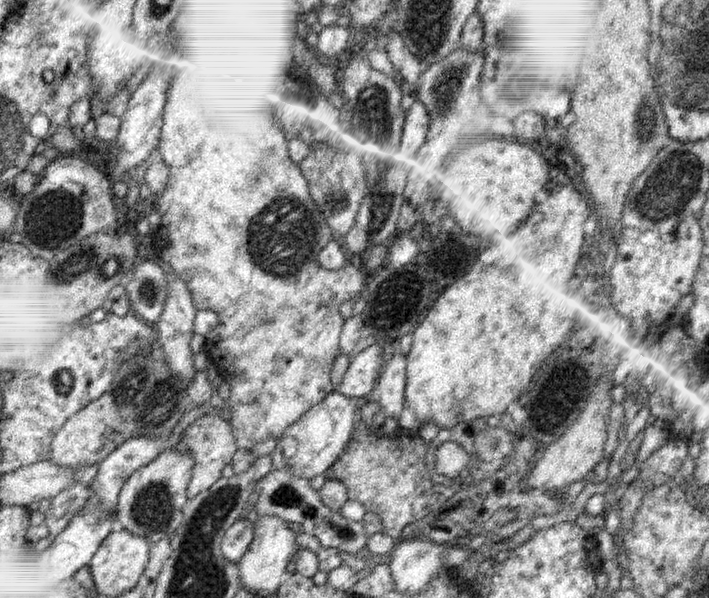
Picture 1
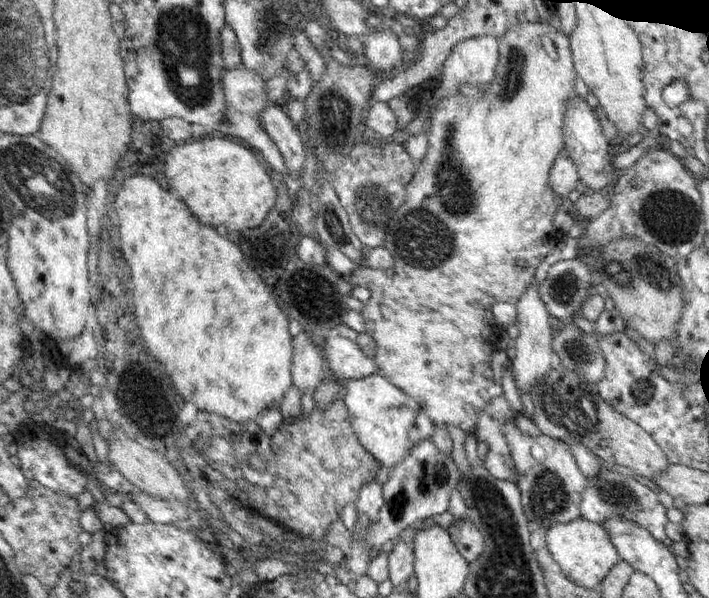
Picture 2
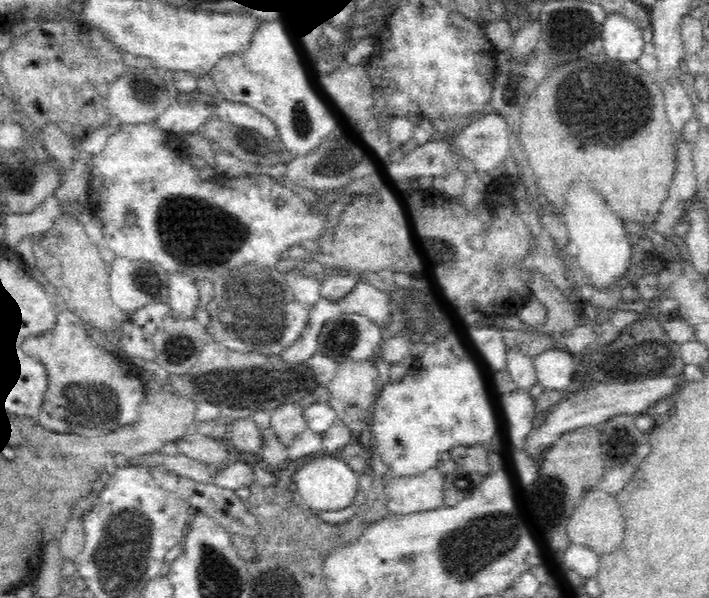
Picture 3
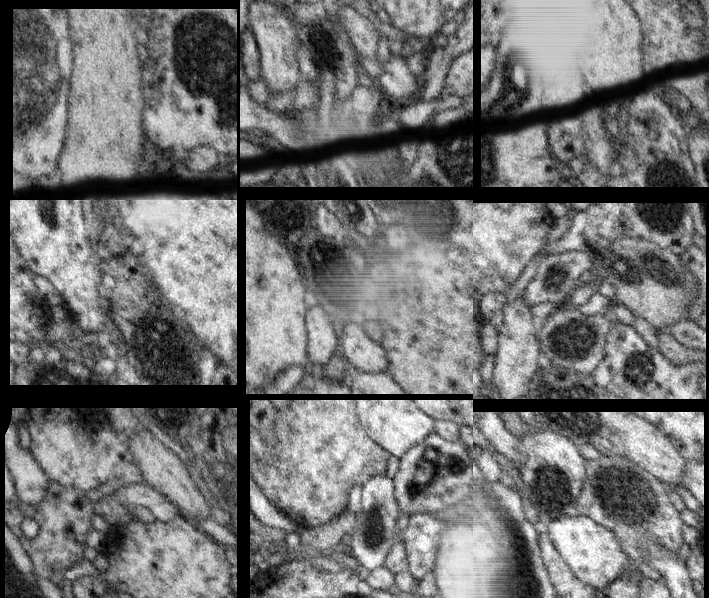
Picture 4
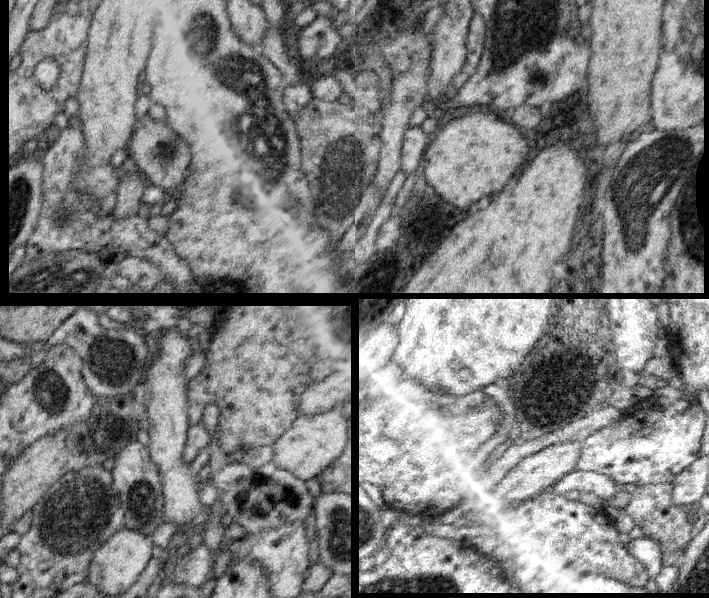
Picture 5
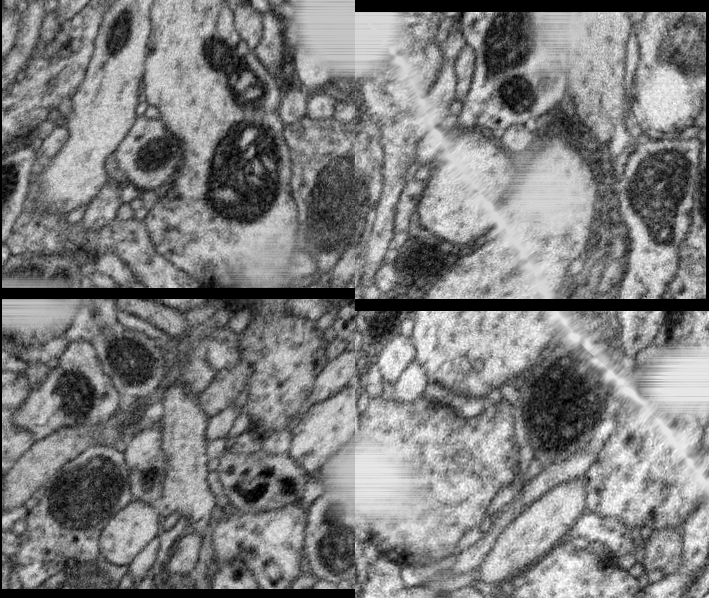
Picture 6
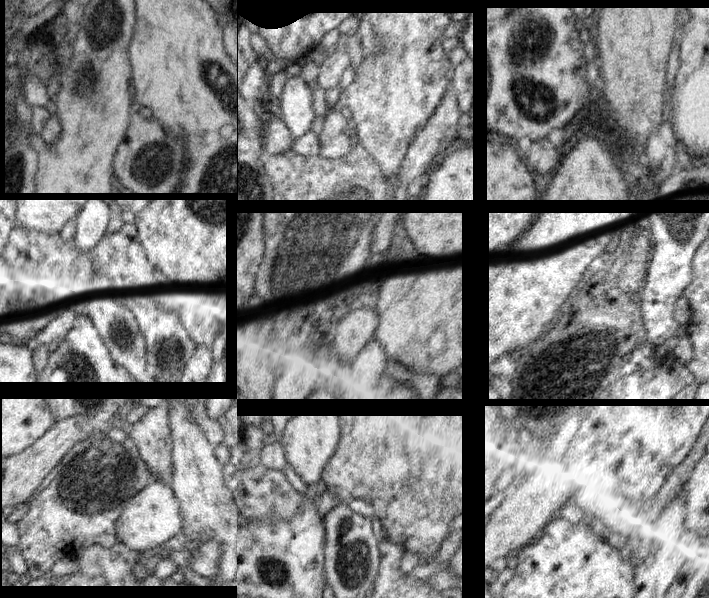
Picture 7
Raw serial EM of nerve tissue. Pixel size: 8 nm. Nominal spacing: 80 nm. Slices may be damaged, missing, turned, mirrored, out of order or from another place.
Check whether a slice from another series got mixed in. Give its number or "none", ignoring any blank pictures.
3

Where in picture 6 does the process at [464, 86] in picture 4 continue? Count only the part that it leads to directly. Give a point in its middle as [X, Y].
[248, 22]

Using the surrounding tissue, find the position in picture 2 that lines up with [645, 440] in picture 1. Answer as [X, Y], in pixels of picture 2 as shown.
[63, 446]

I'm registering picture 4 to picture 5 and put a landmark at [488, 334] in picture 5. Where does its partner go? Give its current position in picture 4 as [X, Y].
[221, 297]

